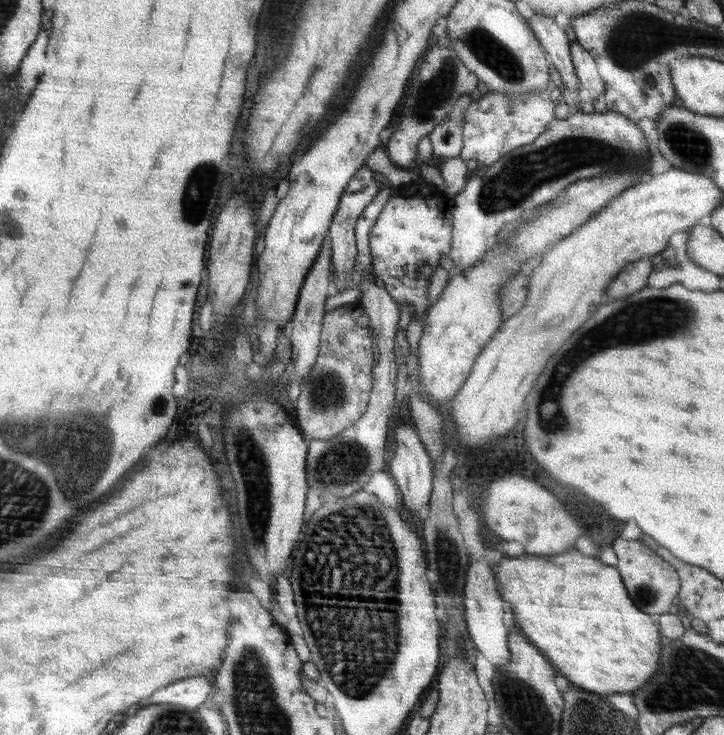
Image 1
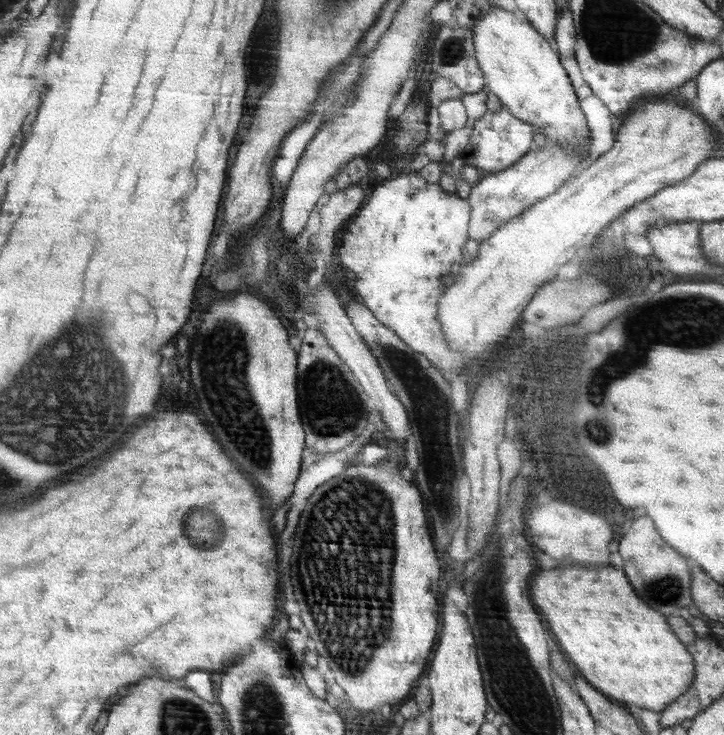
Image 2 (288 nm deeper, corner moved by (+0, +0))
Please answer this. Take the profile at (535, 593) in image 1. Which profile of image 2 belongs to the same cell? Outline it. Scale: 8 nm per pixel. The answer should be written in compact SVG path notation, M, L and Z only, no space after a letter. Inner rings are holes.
M611 564L595 570L587 570L583 566L557 566L553 570L537 570L533 574L529 596L537 614L543 616L549 630L557 634L555 640L559 642L559 648L573 662L577 672L601 694L623 704L633 704L661 714L667 704L679 700L691 688L695 672L687 646L681 644L669 630L665 616L641 602L625 574Z

